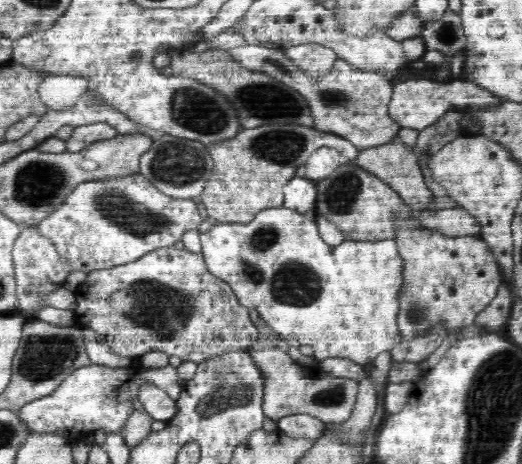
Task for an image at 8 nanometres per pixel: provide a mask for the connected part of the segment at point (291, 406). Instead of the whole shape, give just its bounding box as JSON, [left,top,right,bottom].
[252,349,360,424]

